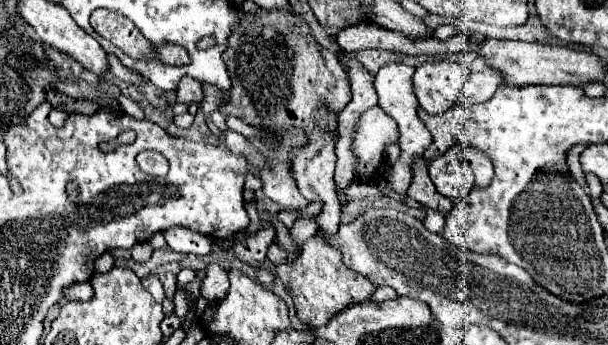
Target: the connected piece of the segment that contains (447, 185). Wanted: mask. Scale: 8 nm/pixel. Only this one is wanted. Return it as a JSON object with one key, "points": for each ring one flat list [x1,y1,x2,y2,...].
{"points":[[456,144,442,156,430,160,430,164,428,164,430,180,434,182,436,190,450,200,464,198,474,186,472,170,460,166,460,160,458,160,458,154,464,148,466,148,464,144]]}

